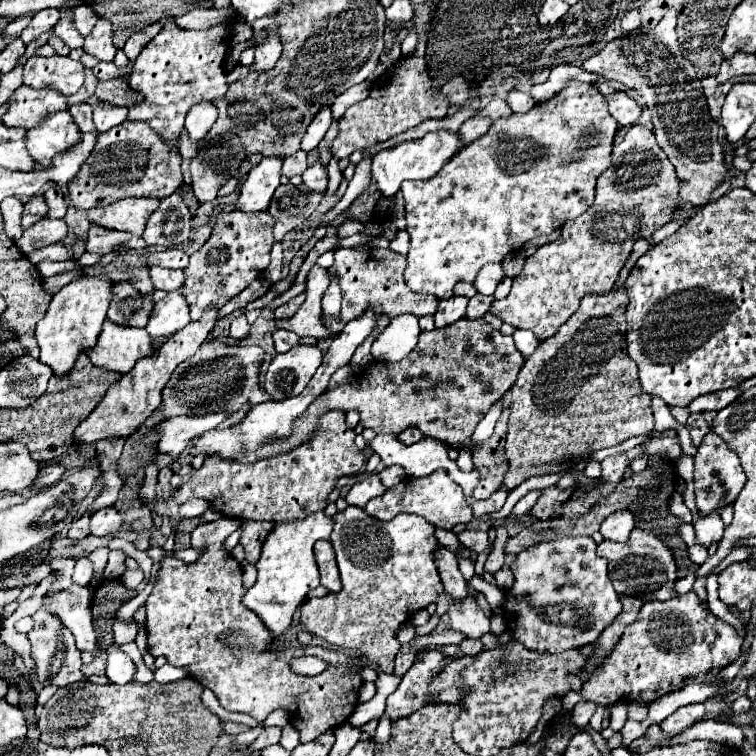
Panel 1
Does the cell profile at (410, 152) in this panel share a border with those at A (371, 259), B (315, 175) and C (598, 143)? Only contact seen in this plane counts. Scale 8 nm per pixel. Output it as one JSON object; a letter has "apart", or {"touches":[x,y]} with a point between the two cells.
{"A":"apart","B":"apart","C":{"touches":[433,174]}}

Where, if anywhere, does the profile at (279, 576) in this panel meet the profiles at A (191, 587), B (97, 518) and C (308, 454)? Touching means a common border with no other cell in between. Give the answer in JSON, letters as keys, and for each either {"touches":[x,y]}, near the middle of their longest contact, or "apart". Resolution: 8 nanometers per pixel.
{"A":{"touches":[256,616]},"B":"apart","C":{"touches":[301,518]}}

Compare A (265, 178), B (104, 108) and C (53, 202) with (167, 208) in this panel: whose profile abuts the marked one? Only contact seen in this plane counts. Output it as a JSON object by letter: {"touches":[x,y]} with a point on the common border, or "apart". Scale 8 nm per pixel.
{"A":"apart","B":"apart","C":"apart"}

